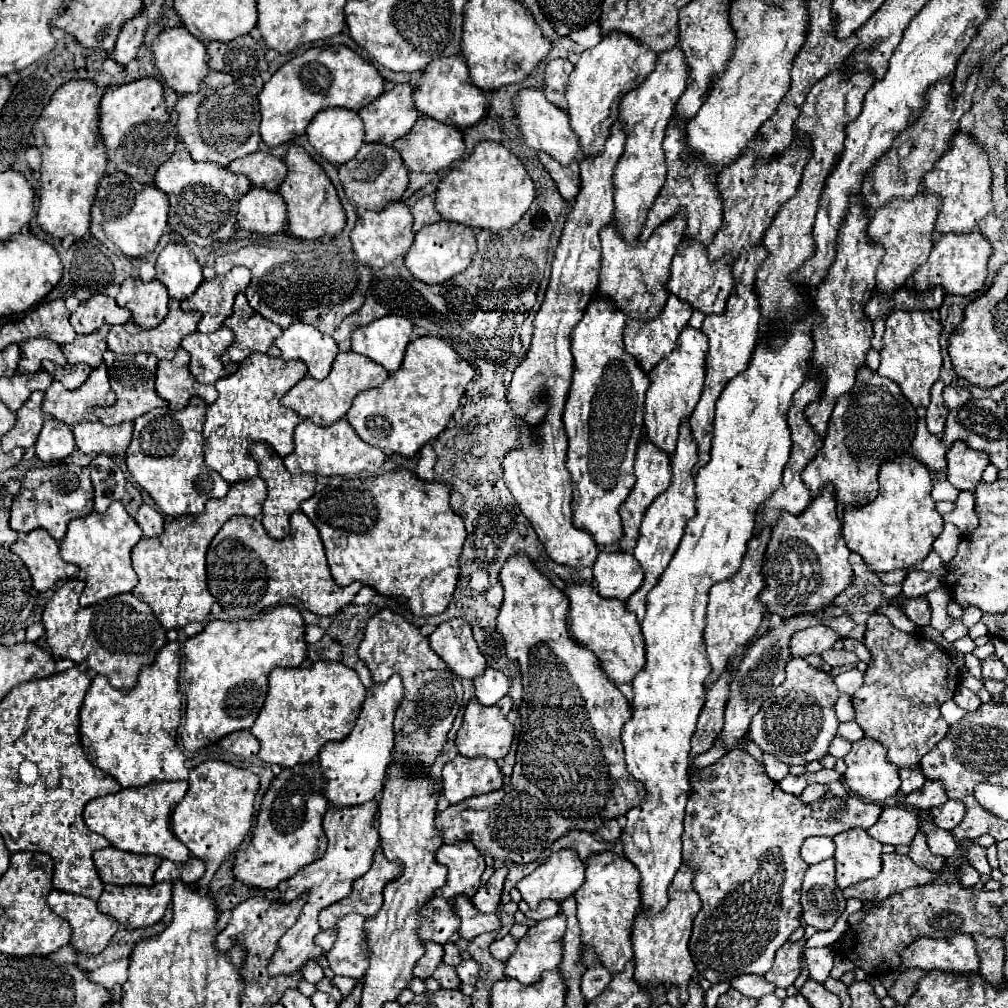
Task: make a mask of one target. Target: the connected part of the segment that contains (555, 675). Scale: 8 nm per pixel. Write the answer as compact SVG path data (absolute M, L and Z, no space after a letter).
M517 554L513 558L509 558L501 570L501 586L505 590L505 600L501 604L499 616L497 616L497 630L503 636L505 642L505 654L509 660L517 662L521 668L521 676L523 676L523 702L519 706L519 716L521 716L521 734L519 734L519 744L517 744L517 764L513 768L513 776L509 786L495 790L491 794L485 796L477 796L473 800L465 800L461 804L449 806L443 812L437 814L437 828L441 830L441 838L445 844L453 844L453 842L461 842L461 840L469 840L473 842L473 846L477 846L477 850L487 856L491 854L493 858L499 858L503 862L519 862L519 864L527 864L527 862L535 862L539 860L541 854L545 854L545 850L563 834L567 834L569 830L587 830L587 832L595 832L595 828L599 828L605 820L617 818L627 814L631 808L639 806L641 800L645 798L645 788L641 782L637 782L629 772L627 772L627 764L625 764L625 752L623 752L623 744L621 744L621 728L623 724L631 718L631 708L629 702L625 700L625 696L617 690L617 686L607 680L605 672L601 672L597 658L591 650L583 648L581 644L577 644L567 630L567 608L569 608L569 600L567 596L553 584L549 582L549 578L545 578L523 554Z

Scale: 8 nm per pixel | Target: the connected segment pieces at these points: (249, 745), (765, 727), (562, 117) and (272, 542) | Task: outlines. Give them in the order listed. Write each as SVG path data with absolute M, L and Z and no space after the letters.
M249 730L231 732L229 736L225 736L221 740L221 746L227 752L233 752L233 754L245 756L245 758L251 758L251 756L255 756L259 752L259 740Z
M791 658L787 662L787 678L775 690L775 694L761 704L761 710L753 716L749 738L767 754L785 762L787 766L821 760L827 756L829 744L837 734L837 714L835 702L839 698L837 688L833 688L833 678L807 664L803 658Z
M537 88L519 90L517 96L513 98L513 104L515 104L517 128L523 134L523 140L525 140L527 146L551 154L553 160L557 160L559 164L569 164L571 160L577 158L577 152L579 152L577 136L573 134L573 130L569 126L569 116L567 116L565 110L549 104L549 100Z
M301 510L291 516L291 532L283 540L271 538L259 518L233 516L207 550L207 588L231 620L251 620L253 614L277 606L289 596L299 598L317 616L331 616L351 604L361 586L361 582L345 588L333 584L319 532Z

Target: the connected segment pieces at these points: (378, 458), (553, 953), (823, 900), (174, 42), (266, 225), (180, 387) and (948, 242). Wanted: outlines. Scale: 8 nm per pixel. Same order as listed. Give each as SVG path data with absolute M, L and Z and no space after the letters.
M343 418L327 428L321 428L311 420L301 420L295 428L295 452L289 454L283 462L291 474L309 472L315 476L349 476L365 470L377 472L385 462L385 454L365 444L357 432L353 432L351 424Z
M557 914L553 918L541 920L537 922L533 928L527 930L527 934L517 942L515 952L509 956L509 960L505 962L505 976L519 980L525 986L531 986L535 982L539 982L541 974L545 970L555 970L561 962L561 948L563 948L563 934L565 934L565 916Z
M823 860L807 868L801 886L803 918L817 930L831 930L845 910L845 898L835 884L835 860Z
M183 26L163 30L153 40L151 50L153 50L153 64L155 64L155 68L161 72L165 84L169 88L173 88L179 96L189 94L189 92L197 92L201 80L209 74L209 66L207 66L209 56L205 52L205 44L201 40L197 40L195 36L191 36Z
M251 188L239 202L237 224L247 232L273 236L287 224L287 208L279 192Z
M179 348L173 360L161 360L157 366L157 394L169 402L171 410L181 410L191 396L201 396L207 404L217 400L215 386L199 384L189 372L189 354Z
M969 232L969 234L941 234L939 240L935 240L931 256L925 264L921 264L913 274L913 288L915 290L927 290L935 286L943 286L947 294L973 294L977 292L985 278L987 278L987 262L993 254L993 248L989 246L989 240L981 232Z

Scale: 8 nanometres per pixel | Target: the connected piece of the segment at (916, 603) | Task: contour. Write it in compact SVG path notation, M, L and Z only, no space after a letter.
M899 596L899 598L893 598L891 602L897 602L901 606L901 610L905 612L905 616L919 628L923 626L929 626L929 618L931 618L931 610L929 610L929 602L927 598L905 598L905 596Z

